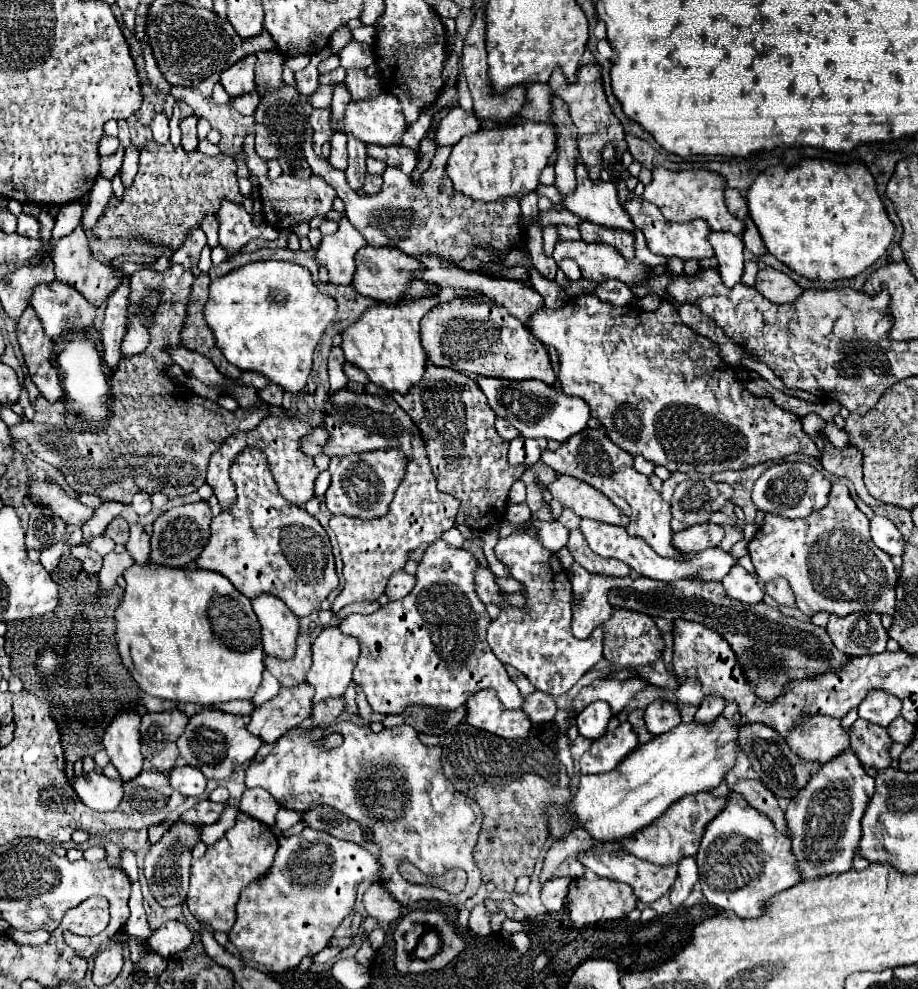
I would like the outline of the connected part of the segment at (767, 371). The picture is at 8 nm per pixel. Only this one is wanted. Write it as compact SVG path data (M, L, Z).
M743 359L740 365L746 369L758 373L763 379L768 381L768 383L770 383L773 387L789 394L790 391L787 391L783 381L780 378L778 378L765 363L754 362L751 361L750 359Z

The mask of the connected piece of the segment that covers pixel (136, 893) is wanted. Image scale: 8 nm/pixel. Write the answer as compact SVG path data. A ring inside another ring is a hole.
M132 883L132 895L130 895L130 919L124 927L130 935L134 937L142 937L144 941L148 941L152 937L152 929L148 927L146 921L146 913L142 907L142 891L138 883Z

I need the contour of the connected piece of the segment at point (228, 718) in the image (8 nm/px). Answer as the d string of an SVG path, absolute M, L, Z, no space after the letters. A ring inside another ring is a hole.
M204 707L198 713L190 717L190 723L186 725L184 733L178 737L176 745L180 751L180 757L192 765L198 767L206 779L226 779L232 775L232 771L252 759L256 751L262 745L262 739L258 735L252 735L246 729L246 723L250 721L248 715L232 715L224 713L214 707Z

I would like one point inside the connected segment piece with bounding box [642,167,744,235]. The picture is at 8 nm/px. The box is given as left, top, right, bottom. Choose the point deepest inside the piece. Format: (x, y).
(682, 196)

